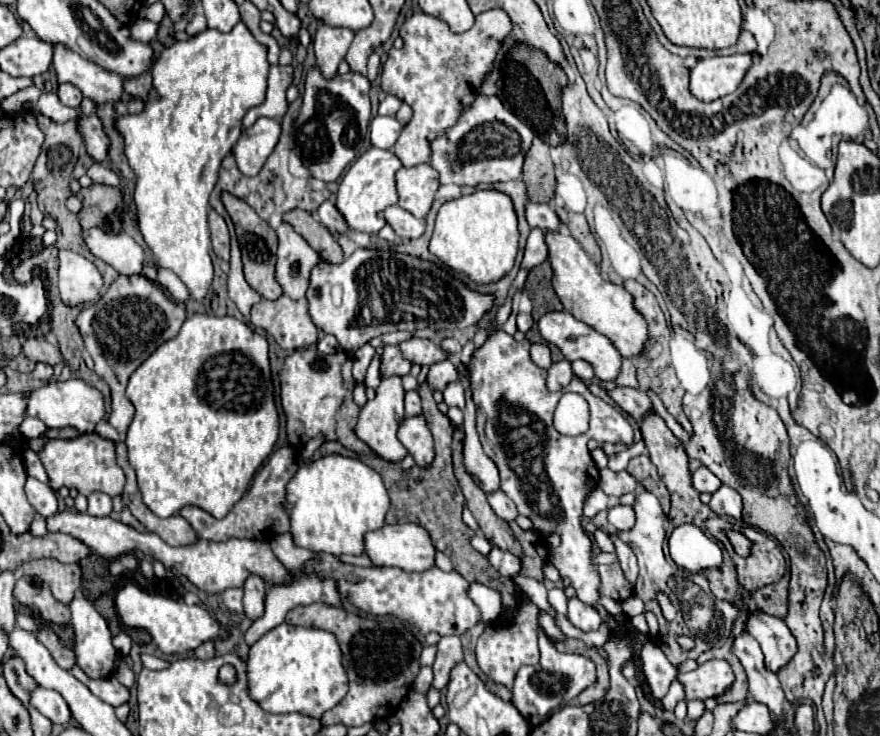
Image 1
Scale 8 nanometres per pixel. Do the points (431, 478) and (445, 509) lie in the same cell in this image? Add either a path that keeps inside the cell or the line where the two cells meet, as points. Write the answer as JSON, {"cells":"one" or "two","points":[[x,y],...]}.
{"cells":"one","points":[[432,496]]}

